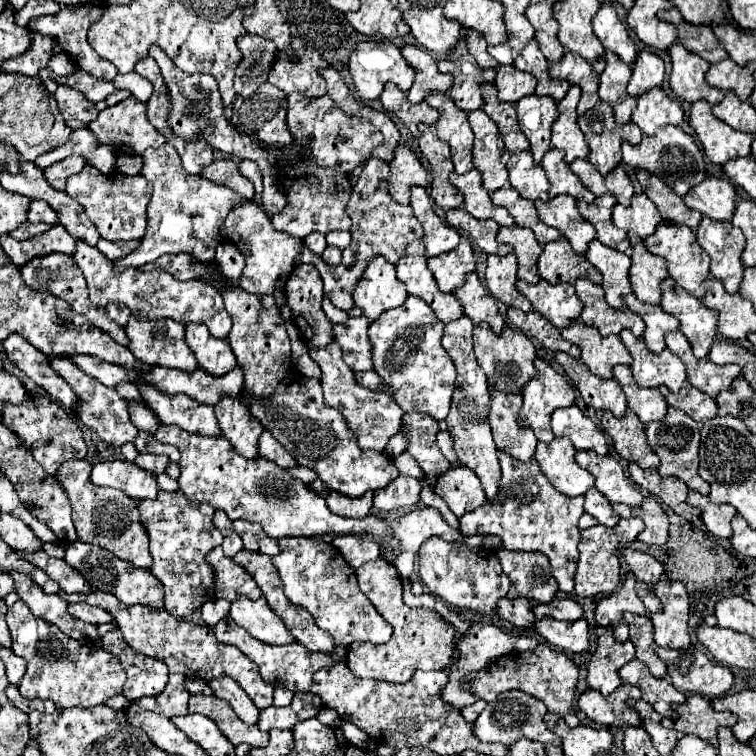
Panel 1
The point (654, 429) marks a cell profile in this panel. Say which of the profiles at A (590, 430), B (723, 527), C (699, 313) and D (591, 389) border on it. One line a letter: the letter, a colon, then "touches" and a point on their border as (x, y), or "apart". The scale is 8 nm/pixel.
A: apart
B: touches (698, 491)
C: apart
D: apart

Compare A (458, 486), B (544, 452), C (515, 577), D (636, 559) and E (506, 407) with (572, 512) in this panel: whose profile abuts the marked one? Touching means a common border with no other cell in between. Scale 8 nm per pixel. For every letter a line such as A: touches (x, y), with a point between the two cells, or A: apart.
A: touches (472, 509)
B: touches (552, 483)
C: touches (541, 553)
D: apart
E: touches (515, 458)

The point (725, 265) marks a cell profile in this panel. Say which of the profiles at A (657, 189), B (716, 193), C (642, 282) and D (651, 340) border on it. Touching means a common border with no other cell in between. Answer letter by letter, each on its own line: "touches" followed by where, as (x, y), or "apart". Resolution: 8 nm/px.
A: touches (698, 225)
B: touches (717, 219)
C: apart
D: apart

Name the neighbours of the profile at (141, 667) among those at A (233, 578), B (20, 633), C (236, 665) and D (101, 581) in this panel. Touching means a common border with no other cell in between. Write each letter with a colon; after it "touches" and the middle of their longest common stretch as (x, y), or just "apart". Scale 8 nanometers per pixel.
A: apart
B: touches (121, 665)
C: touches (141, 652)
D: apart

